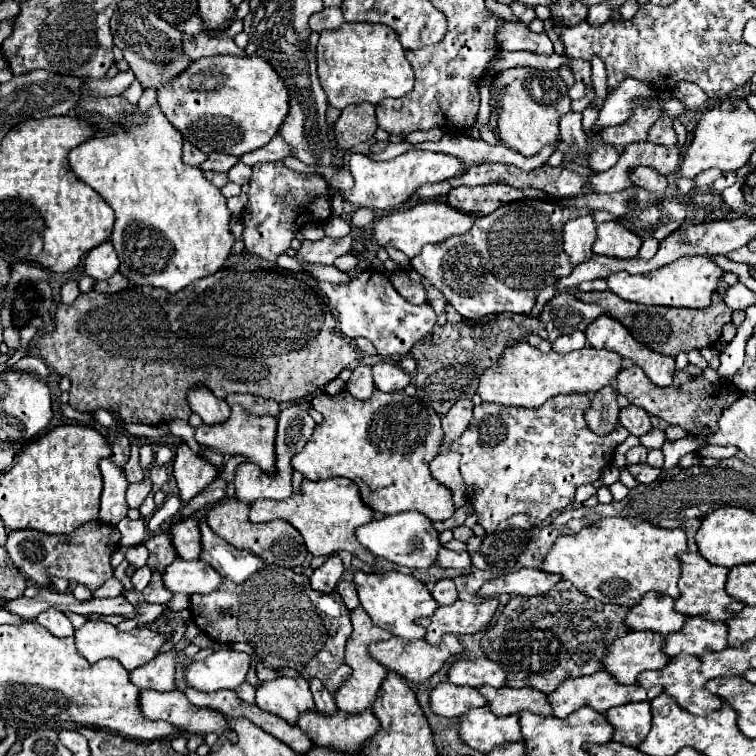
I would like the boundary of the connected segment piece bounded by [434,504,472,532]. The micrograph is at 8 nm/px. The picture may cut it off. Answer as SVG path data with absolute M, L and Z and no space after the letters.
M464 504L464 506L460 506L460 508L454 512L454 516L452 516L450 520L446 520L446 522L434 522L434 528L436 528L438 532L442 532L442 530L452 530L452 528L464 524L464 520L466 520L470 514L472 514L472 506L470 506L470 504Z

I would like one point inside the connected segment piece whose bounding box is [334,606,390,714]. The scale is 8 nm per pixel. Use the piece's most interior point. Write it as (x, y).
(357, 693)

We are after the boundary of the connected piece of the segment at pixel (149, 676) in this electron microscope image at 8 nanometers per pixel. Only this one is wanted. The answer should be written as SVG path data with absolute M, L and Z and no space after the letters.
M184 639L179 641L172 650L156 656L156 660L150 660L146 666L140 666L130 672L132 684L136 684L140 690L160 690L168 692L174 690L174 658L176 652L180 652L191 642Z

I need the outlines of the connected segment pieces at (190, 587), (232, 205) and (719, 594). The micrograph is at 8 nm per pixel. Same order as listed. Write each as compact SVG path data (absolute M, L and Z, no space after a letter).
M182 560L172 562L164 574L162 582L170 592L184 592L184 594L206 594L220 586L220 574L202 560Z
M241 193L238 196L227 199L227 206L232 212L232 216L240 217L240 215L244 211L247 201L248 201L248 197L244 193Z
M682 552L678 556L678 560L680 560L682 576L678 580L680 598L674 600L674 610L676 612L680 612L684 616L700 616L704 620L722 620L724 622L724 620L732 618L732 614L740 612L744 608L742 602L728 596L726 590L724 590L728 568L712 566L700 554L692 554L692 552Z

